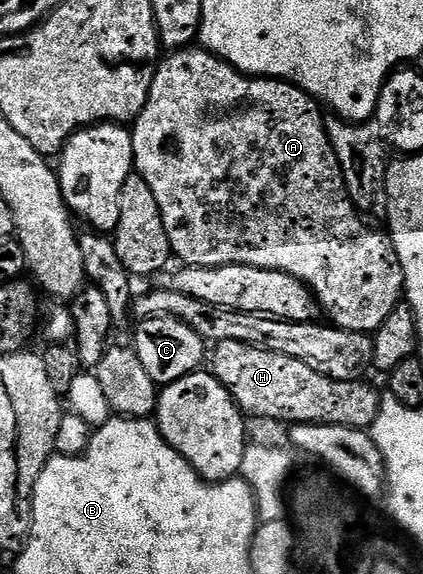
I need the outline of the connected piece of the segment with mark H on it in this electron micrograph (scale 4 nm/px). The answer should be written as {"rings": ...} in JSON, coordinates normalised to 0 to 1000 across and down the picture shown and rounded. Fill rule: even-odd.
{"rings":[[[532,592],[506,598],[494,617],[494,645],[511,662],[551,690],[551,697],[577,723],[603,728],[643,728],[650,735],[704,739],[747,735],[761,742],[832,742],[846,749],[868,749],[896,730],[896,686],[868,667],[868,662],[818,666],[787,662],[778,655],[759,655],[759,648],[740,648],[730,634],[712,634],[712,627],[693,627],[693,620],[674,620],[664,613],[619,610],[615,603],[570,599],[560,592]]]}

